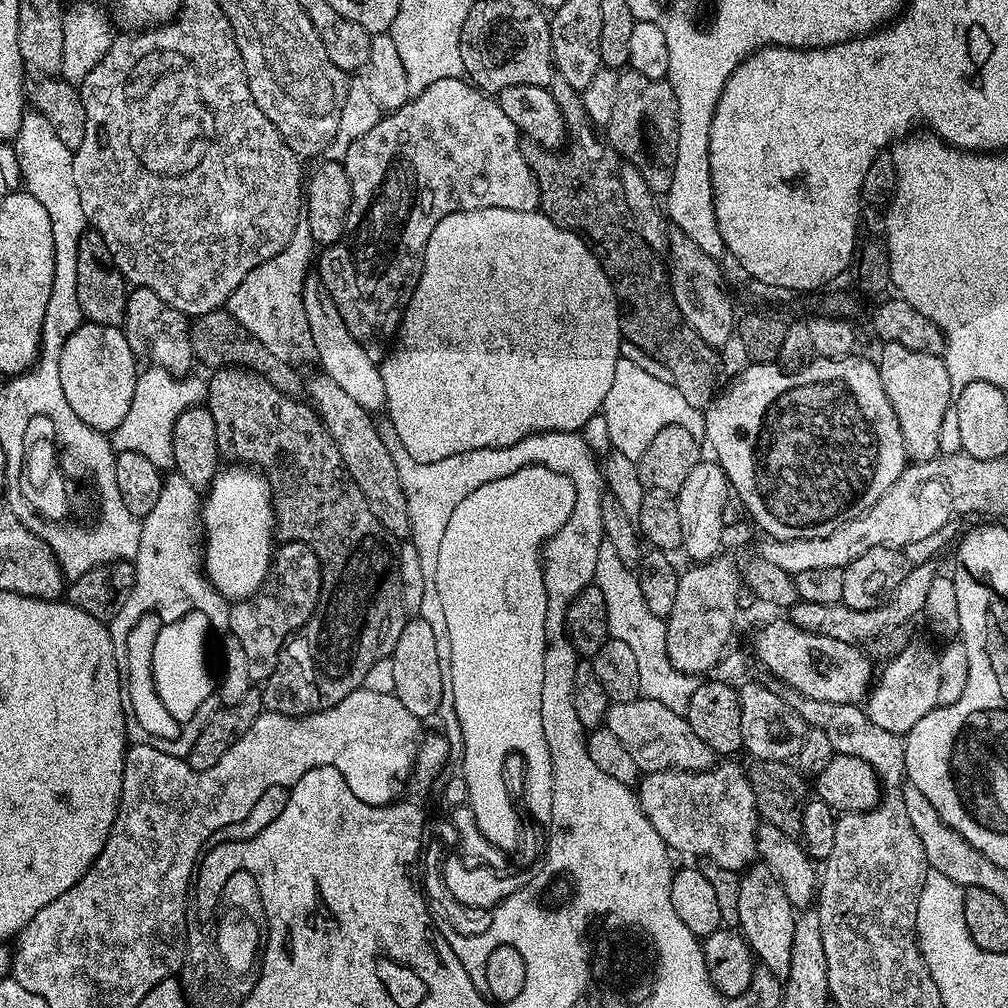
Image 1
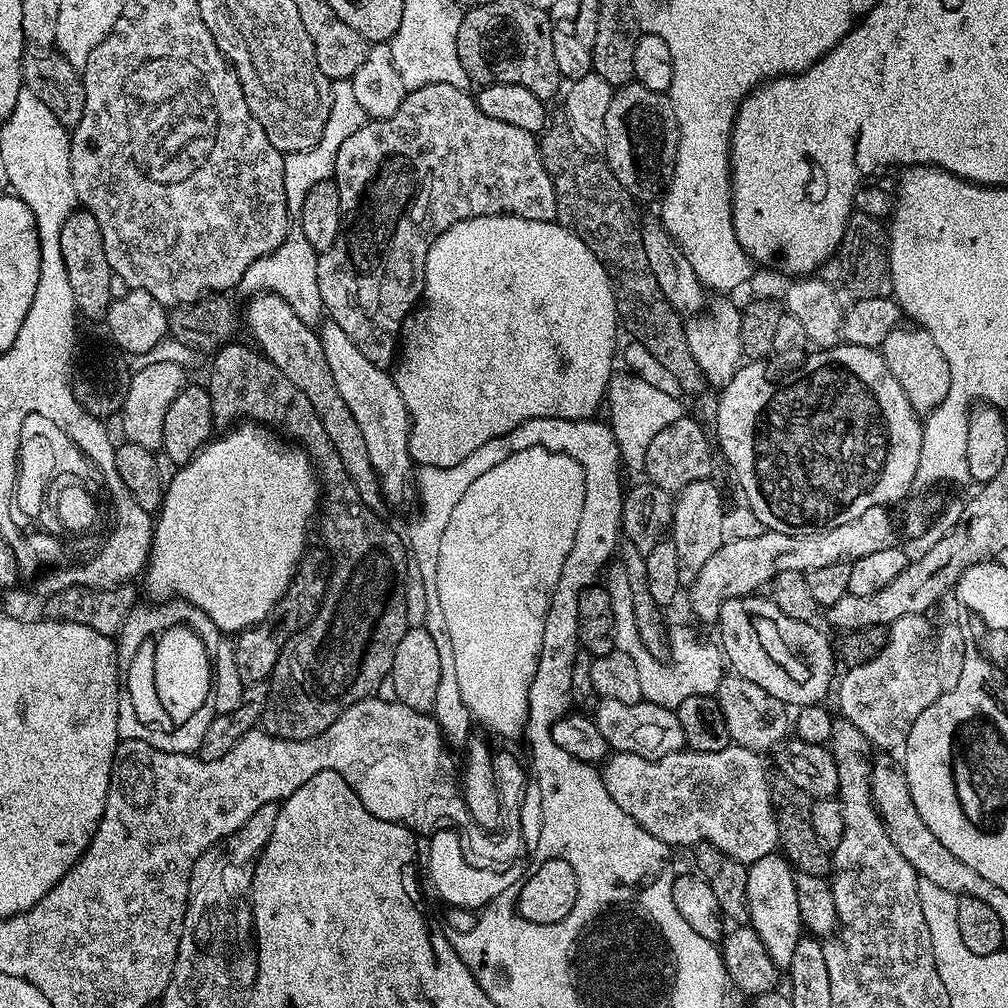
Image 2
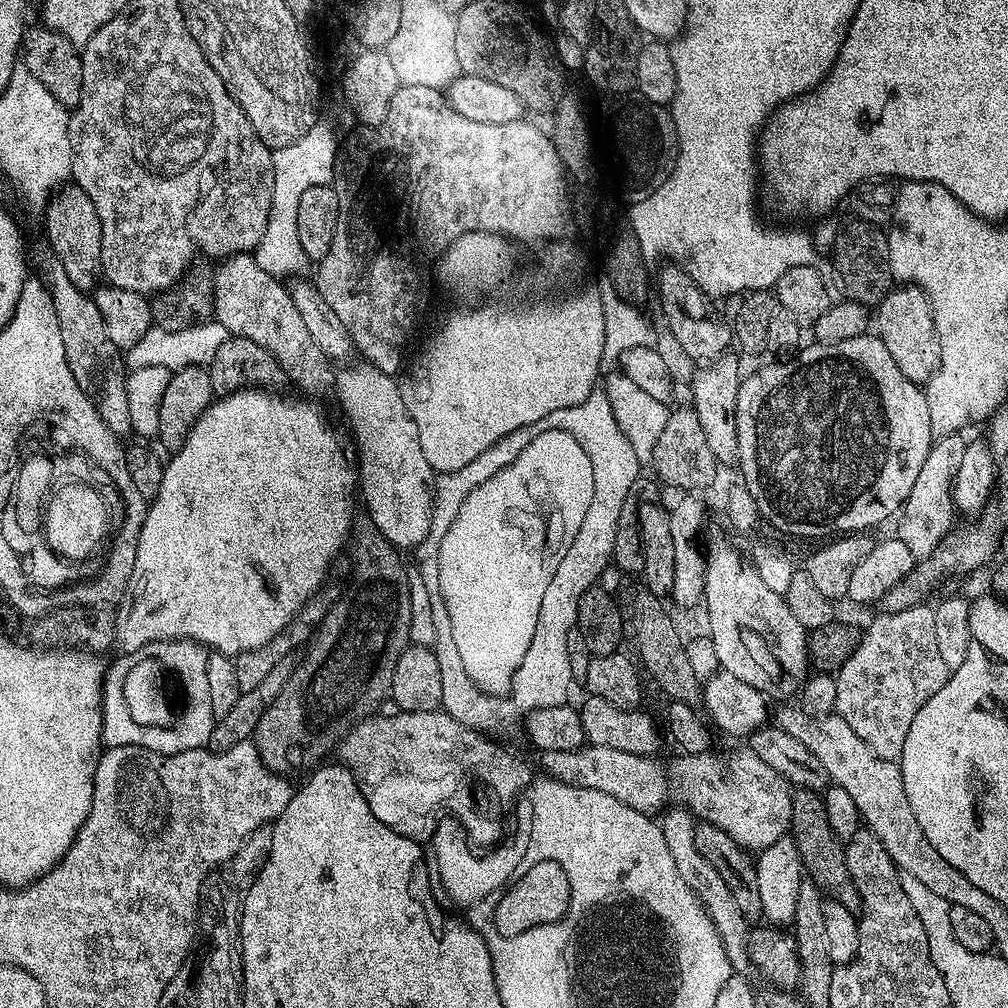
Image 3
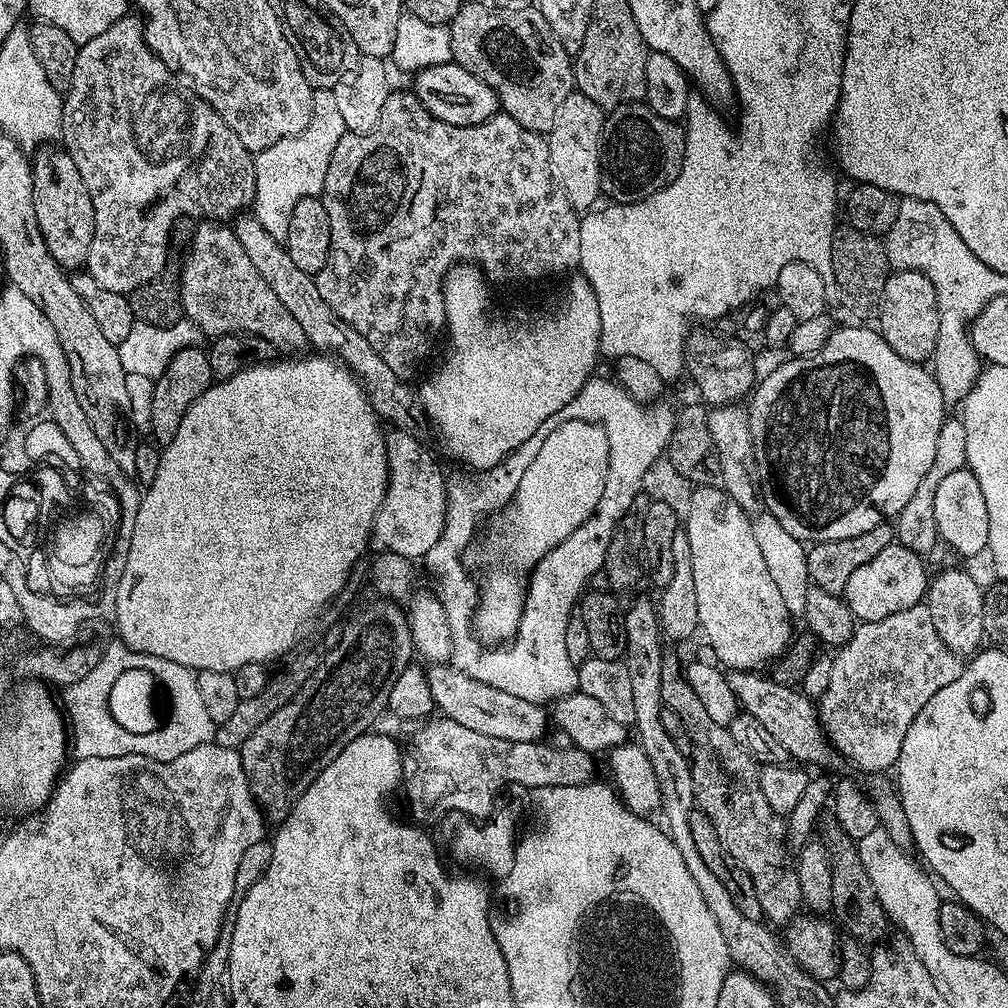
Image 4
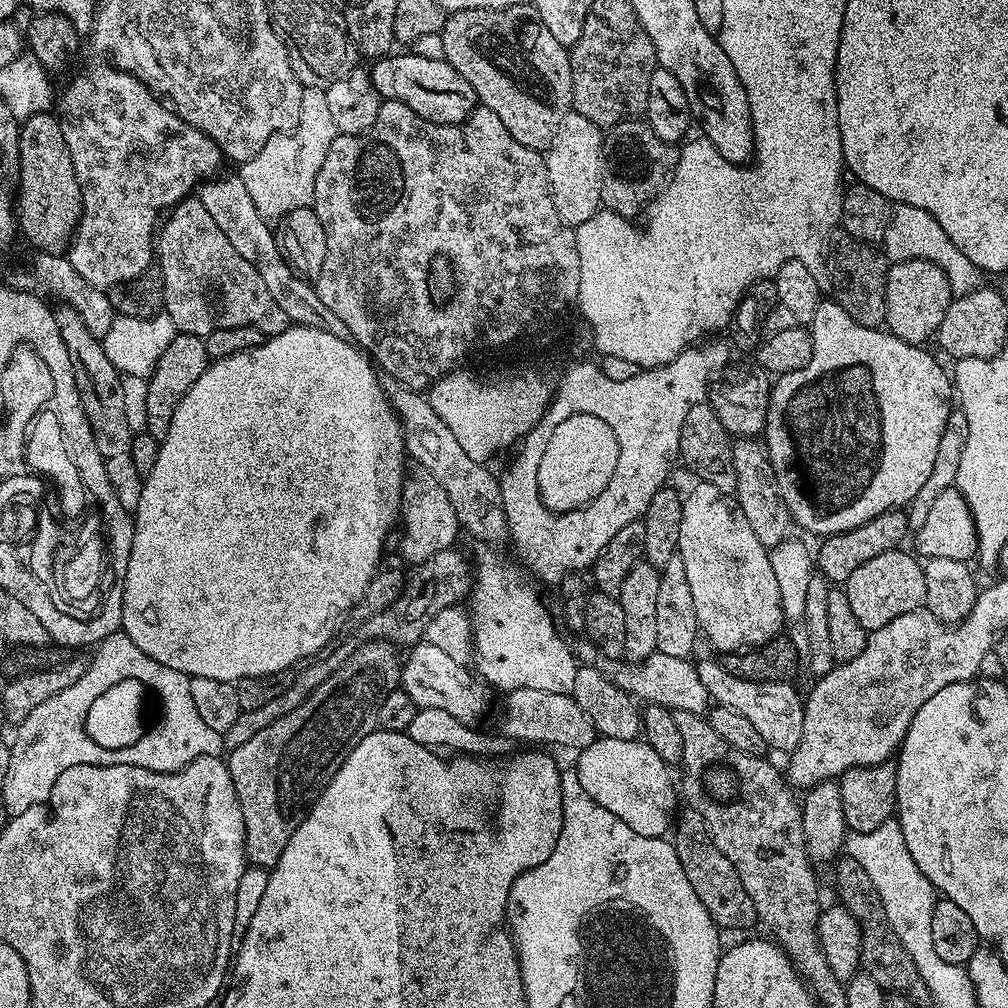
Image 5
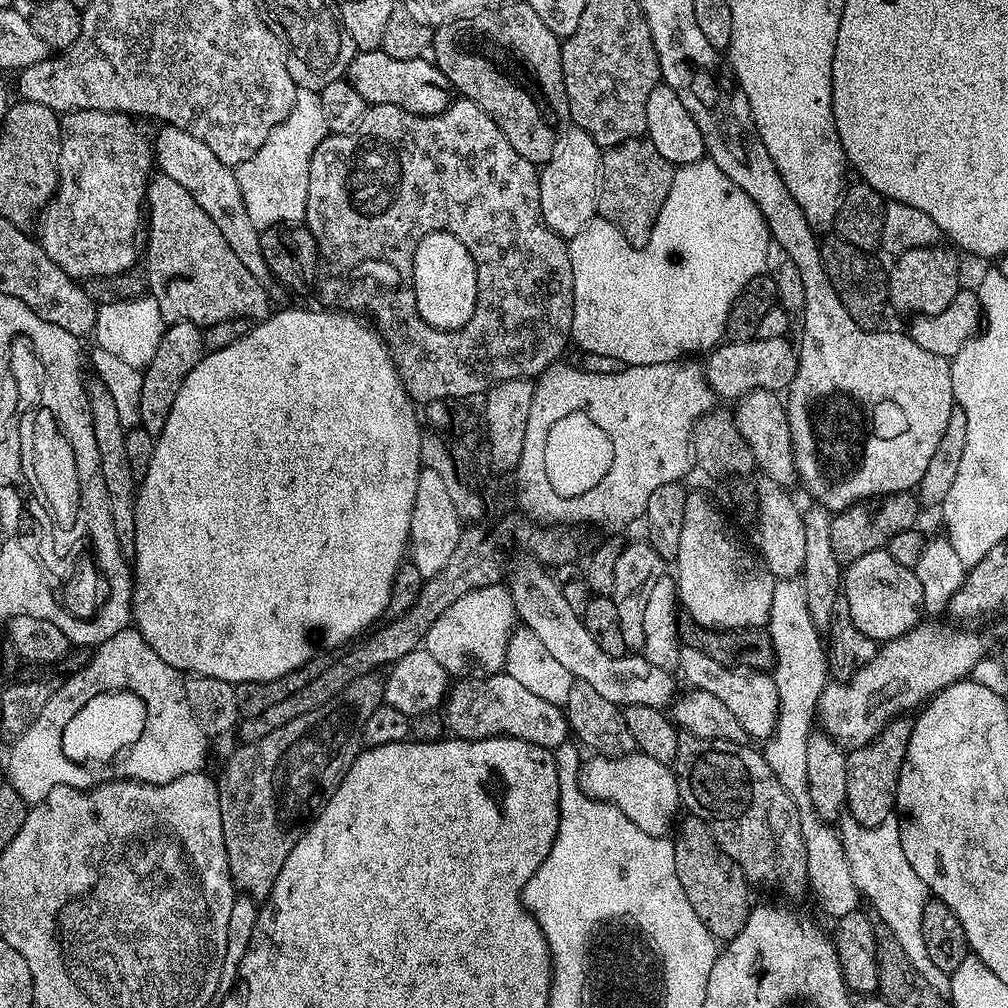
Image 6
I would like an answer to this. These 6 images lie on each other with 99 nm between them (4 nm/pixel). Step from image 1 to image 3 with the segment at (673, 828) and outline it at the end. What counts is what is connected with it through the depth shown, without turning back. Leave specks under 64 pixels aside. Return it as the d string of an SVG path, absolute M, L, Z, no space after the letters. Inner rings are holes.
M588 744L578 750L546 752L543 753L542 759L544 759L543 771L552 779L561 780L564 784L575 788L602 790L602 794L610 794L610 798L618 798L618 802L639 812L656 814L656 811L659 813L669 803L668 772L652 756L626 754L626 750ZM741 750L729 760L720 756L679 757L676 764L676 796L697 821L718 826L745 850L761 850L787 837L792 827L793 785L770 770L762 758Z

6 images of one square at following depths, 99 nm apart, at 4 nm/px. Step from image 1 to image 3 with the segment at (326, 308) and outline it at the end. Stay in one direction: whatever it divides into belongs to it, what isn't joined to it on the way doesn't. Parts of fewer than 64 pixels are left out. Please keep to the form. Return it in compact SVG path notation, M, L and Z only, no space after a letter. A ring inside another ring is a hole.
M367 362L361 365L339 369L334 376L334 396L340 399L340 408L360 447L358 492L368 507L370 523L397 550L414 550L430 534L434 473L422 454L418 426L406 410L399 383Z

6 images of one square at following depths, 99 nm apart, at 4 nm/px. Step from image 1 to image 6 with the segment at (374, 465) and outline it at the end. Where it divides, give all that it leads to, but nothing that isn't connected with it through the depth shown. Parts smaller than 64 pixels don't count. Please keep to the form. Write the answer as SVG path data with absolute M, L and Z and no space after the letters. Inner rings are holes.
M156 174L149 179L146 197L146 232L147 228L148 268L146 267L146 275L148 277L148 292L158 302L158 310L162 310L162 318L168 324L177 324L183 320L201 326L207 326L214 322L226 322L227 320L259 322L267 318L273 311L274 304L270 299L269 289L260 284L258 278L254 278L254 274L250 274L250 270L246 270L246 266L242 266L238 254L234 254L234 250L230 250L230 242L226 242L226 238L222 238L222 230L218 230L218 226L214 226L214 218L210 218L210 214L206 214L206 210L202 210L202 206L198 206L198 202L194 202L194 194L190 194L190 190L186 190L186 186L178 186L178 182L174 182L174 178Z

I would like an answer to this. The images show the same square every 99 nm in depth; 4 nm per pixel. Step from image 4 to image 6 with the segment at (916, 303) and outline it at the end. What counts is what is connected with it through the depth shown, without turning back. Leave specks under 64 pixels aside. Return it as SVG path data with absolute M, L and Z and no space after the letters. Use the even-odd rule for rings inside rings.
M944 247L911 248L893 259L896 261L893 262L892 268L890 264L887 269L888 302L893 309L896 307L900 312L917 316L933 316L946 310L950 302L954 302L954 294L962 290L959 260L961 257L951 247Z

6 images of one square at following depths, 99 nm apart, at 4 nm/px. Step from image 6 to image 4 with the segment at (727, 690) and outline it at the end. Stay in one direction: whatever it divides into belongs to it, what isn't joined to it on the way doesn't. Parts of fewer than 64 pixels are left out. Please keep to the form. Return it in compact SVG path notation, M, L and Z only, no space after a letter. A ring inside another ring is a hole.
M755 671L727 673L730 690L734 690L736 701L741 709L749 712L758 722L762 722L771 736L788 752L789 757L796 762L809 760L812 764L824 764L830 753L830 741L824 734L824 725L820 723L818 708L803 691L788 688L784 684L774 682L767 675Z

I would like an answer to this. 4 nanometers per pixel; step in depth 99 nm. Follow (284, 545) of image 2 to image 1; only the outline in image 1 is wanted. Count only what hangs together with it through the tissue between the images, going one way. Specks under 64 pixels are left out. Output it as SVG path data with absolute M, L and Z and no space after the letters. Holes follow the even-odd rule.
M228 466L212 477L206 489L204 512L202 508L202 571L228 602L255 596L272 567L272 488L259 475L263 476L248 466Z

